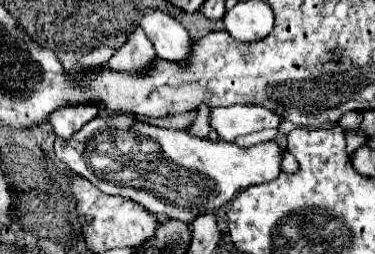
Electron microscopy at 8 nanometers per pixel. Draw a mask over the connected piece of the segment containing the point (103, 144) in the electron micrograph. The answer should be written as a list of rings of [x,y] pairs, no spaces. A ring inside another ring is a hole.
[[[99,114],[89,120],[81,130],[77,130],[71,138],[55,138],[57,158],[75,174],[87,178],[105,194],[125,196],[137,200],[145,210],[161,216],[169,216],[175,220],[189,220],[189,224],[201,212],[213,212],[225,206],[239,190],[271,182],[281,174],[281,158],[283,150],[275,142],[263,142],[251,148],[241,148],[237,144],[225,144],[223,140],[211,142],[207,138],[191,136],[187,130],[171,130],[145,124],[131,114]]]

